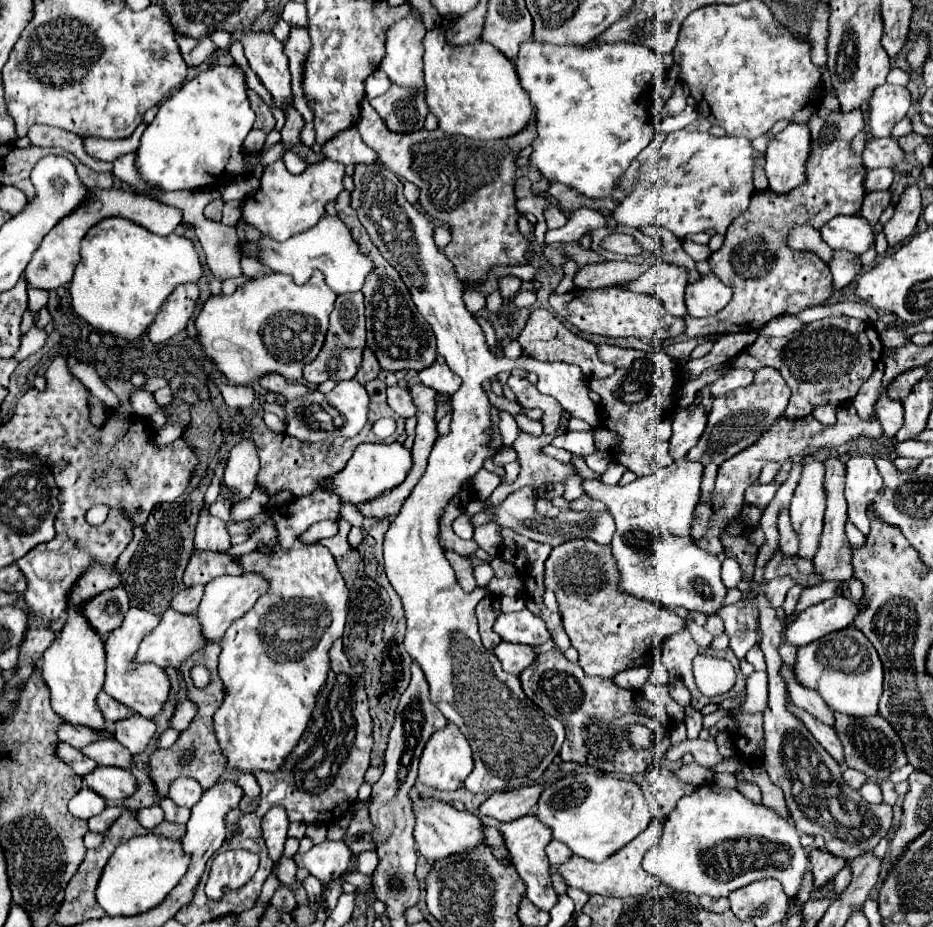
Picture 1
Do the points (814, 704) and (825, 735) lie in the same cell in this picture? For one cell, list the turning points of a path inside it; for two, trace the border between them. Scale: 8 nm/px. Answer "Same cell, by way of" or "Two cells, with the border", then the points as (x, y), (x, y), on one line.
Two cells, with the border (790, 703), (806, 710), (809, 714), (815, 716), (817, 720), (823, 721), (835, 729)

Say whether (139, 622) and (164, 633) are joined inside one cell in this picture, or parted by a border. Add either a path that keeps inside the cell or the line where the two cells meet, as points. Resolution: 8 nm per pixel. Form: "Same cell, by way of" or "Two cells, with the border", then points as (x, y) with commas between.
Two cells, with the border (162, 613), (160, 624), (154, 630), (151, 630), (148, 636), (143, 638), (139, 650), (137, 650), (134, 663), (155, 663), (164, 669)

